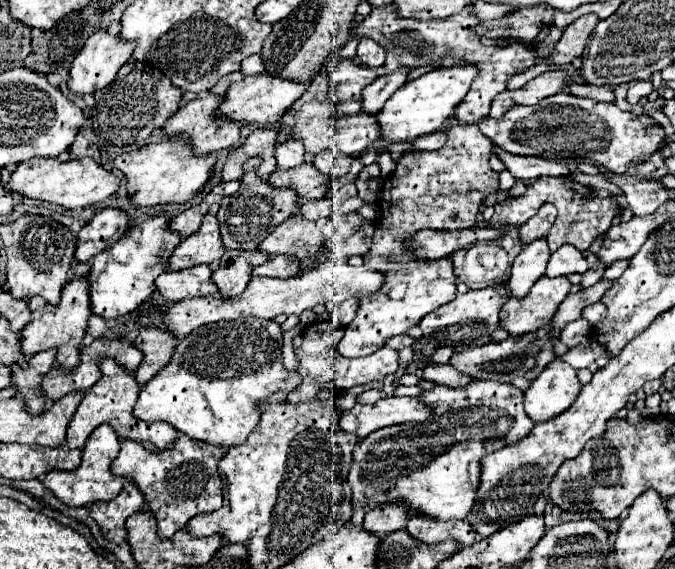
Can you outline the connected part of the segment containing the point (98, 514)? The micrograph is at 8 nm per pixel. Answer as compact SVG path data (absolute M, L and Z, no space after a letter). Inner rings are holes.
M128 482L122 492L110 502L98 502L90 508L90 516L102 526L102 532L108 540L120 544L126 540L126 518L144 508L142 490L134 482Z

